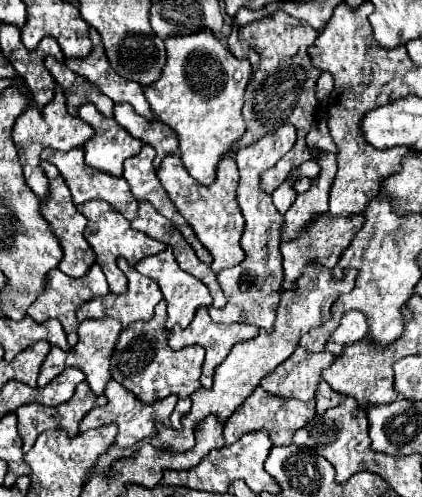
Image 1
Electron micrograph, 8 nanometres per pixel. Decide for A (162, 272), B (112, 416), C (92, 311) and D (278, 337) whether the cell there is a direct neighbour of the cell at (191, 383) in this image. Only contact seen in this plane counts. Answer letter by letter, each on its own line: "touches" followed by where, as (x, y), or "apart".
A: touches (165, 314)
B: touches (150, 402)
C: touches (145, 320)
D: touches (185, 413)

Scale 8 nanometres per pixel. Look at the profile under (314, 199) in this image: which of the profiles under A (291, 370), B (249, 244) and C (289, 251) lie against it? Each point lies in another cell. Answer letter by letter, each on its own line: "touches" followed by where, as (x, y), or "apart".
A: apart
B: touches (280, 229)
C: touches (305, 229)

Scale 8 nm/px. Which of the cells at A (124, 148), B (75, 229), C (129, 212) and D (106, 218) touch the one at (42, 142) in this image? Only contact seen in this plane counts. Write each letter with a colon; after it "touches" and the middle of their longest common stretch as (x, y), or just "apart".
A: touches (89, 126)
B: touches (47, 180)
C: touches (58, 149)
D: apart

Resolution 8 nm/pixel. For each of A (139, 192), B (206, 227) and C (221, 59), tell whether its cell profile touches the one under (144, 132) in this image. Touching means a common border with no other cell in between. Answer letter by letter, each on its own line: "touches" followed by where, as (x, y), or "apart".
A: touches (154, 153)
B: touches (165, 156)
C: touches (172, 129)

